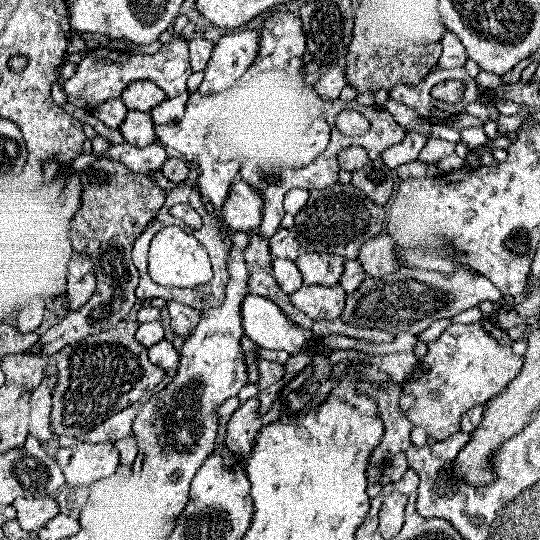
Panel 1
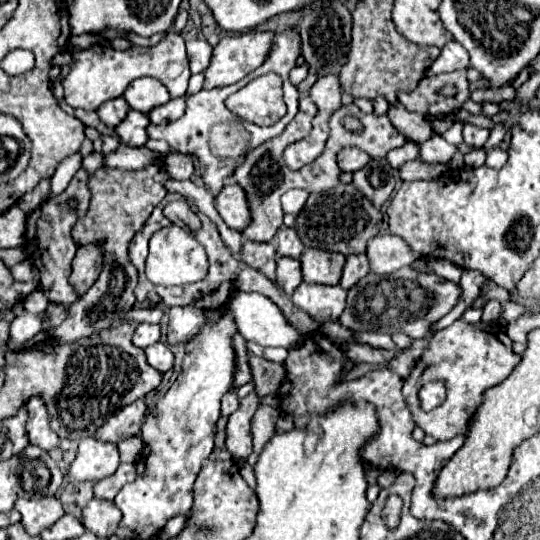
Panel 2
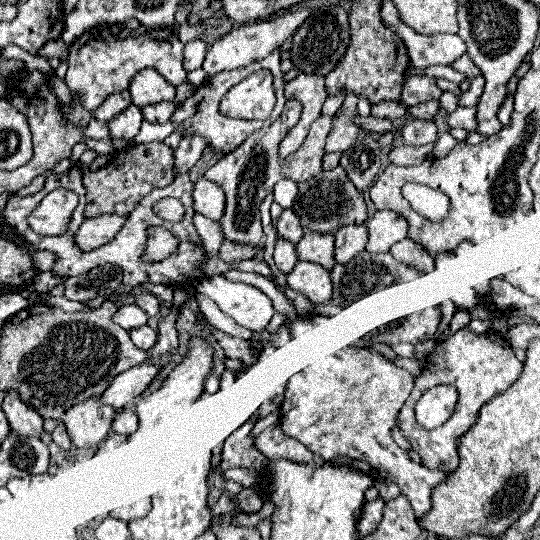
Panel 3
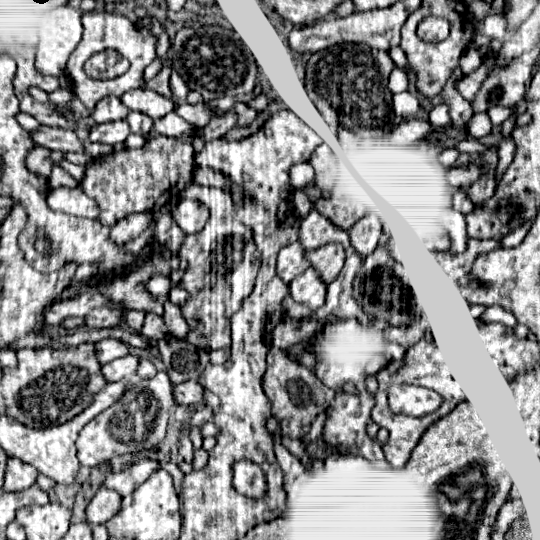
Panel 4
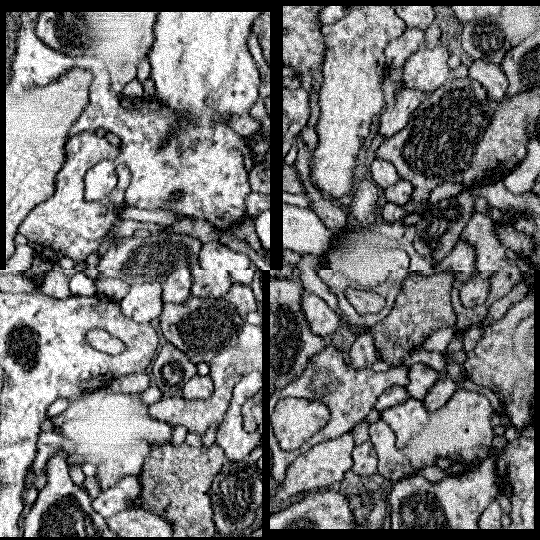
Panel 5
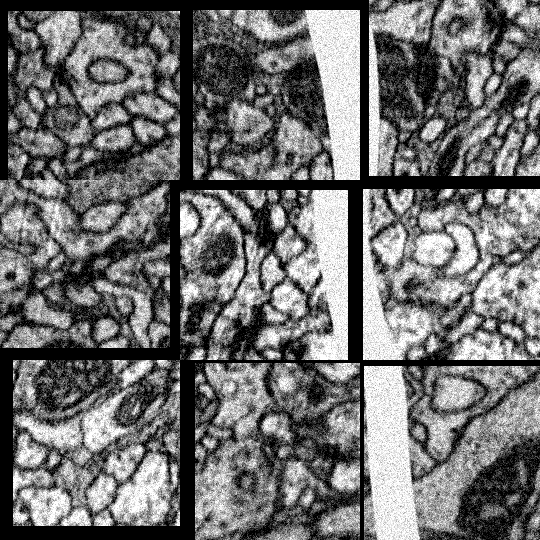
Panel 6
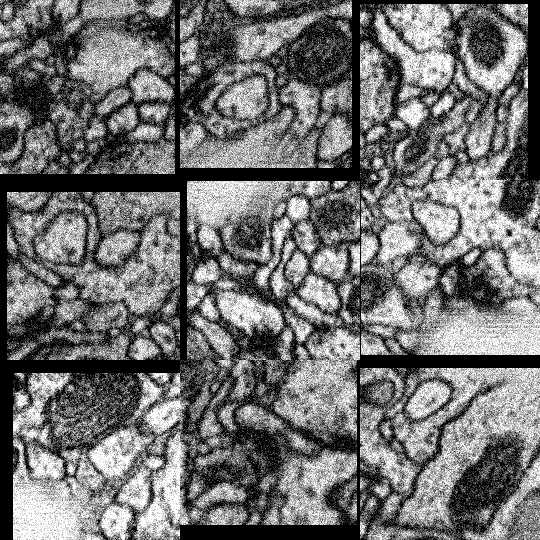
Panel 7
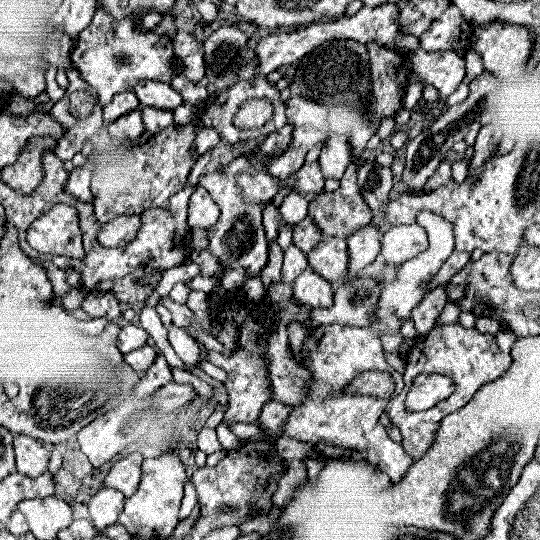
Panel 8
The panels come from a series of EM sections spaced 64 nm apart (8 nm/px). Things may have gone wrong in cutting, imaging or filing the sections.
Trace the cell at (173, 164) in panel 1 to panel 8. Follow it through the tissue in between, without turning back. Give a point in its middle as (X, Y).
(205, 141)

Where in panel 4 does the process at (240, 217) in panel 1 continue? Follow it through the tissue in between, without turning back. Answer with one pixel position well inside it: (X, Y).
(191, 216)

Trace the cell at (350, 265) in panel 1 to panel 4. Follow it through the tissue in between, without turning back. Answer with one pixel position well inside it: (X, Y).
(365, 236)

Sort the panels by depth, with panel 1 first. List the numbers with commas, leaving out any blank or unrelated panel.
1, 2, 5, 3, 7, 8, 6, 4

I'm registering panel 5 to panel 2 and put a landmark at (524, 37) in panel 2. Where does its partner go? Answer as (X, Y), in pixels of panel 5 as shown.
(42, 532)

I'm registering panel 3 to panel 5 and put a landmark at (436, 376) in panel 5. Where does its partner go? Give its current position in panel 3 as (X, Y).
(113, 125)

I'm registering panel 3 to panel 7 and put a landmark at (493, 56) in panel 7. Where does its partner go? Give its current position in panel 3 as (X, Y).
(500, 41)

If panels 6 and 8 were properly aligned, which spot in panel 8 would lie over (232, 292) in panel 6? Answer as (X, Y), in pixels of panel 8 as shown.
(255, 281)

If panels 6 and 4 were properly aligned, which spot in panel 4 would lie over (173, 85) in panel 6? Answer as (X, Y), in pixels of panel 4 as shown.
(168, 81)

